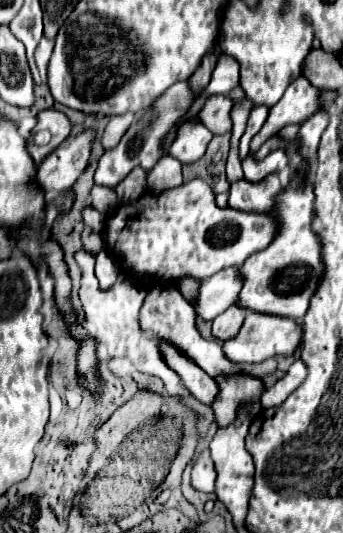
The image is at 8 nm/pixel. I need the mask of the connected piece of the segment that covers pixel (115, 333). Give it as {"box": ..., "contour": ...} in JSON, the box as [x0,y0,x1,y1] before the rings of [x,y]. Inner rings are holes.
{"box":[76,249,184,395],"contour":[[[80,249],[76,253],[76,261],[82,269],[82,279],[80,279],[80,301],[82,301],[82,309],[84,309],[84,315],[88,319],[90,325],[94,325],[98,337],[100,337],[100,343],[106,347],[106,353],[110,357],[128,357],[134,367],[140,371],[140,373],[148,373],[148,375],[156,375],[160,379],[166,381],[166,391],[170,395],[184,395],[184,389],[180,385],[180,379],[168,369],[168,365],[164,363],[164,358],[159,345],[156,345],[150,337],[146,337],[142,331],[140,331],[140,307],[144,303],[144,295],[146,291],[140,289],[136,283],[130,283],[126,281],[124,275],[118,277],[116,285],[108,291],[100,291],[98,289],[98,279],[94,275],[94,261],[96,257],[86,253],[84,249]]]}

